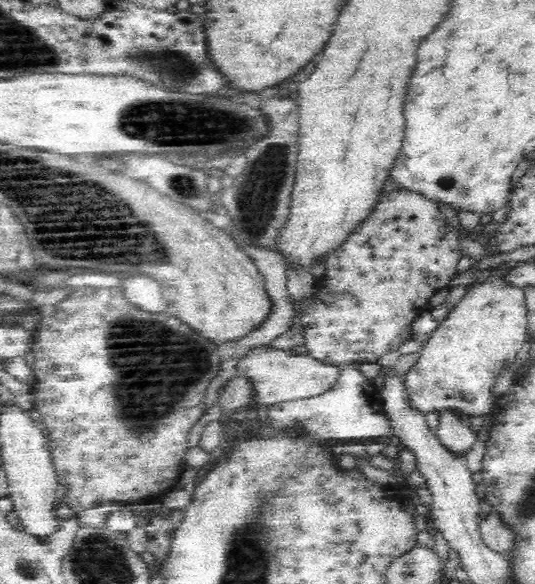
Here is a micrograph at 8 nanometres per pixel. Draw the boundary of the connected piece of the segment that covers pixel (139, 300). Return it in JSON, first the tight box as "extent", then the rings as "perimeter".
{"extent":[120,274,168,313],"perimeter":[[[145,274],[130,276],[120,280],[124,296],[128,302],[142,310],[164,313],[168,310],[168,301],[164,298],[161,284]]]}

